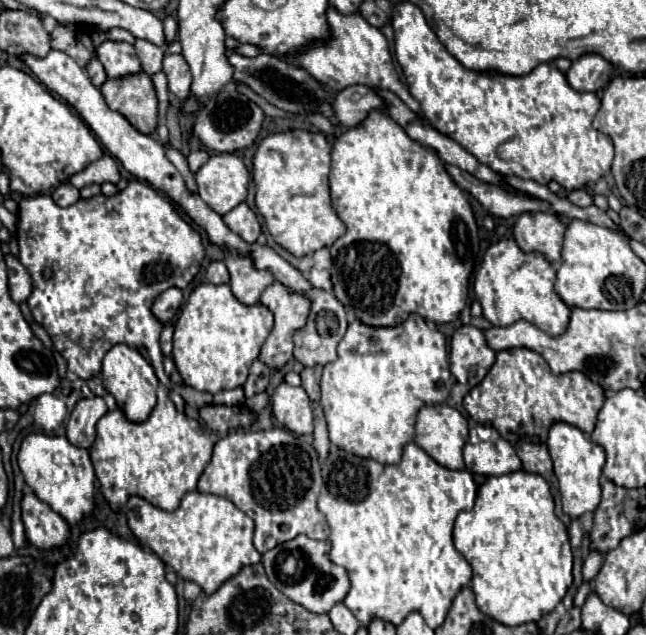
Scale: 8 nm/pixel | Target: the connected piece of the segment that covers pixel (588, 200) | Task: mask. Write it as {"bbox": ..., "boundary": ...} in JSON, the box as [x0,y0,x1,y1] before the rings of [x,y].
{"bbox":[568,189,592,207],"boundary":[[[584,189],[570,191],[570,193],[568,193],[568,201],[574,203],[574,205],[578,205],[578,207],[588,207],[588,205],[592,205],[592,197],[590,197]]]}

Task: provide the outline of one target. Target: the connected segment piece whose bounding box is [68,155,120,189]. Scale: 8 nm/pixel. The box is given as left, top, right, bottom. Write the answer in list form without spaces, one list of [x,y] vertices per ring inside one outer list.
[[[104,155],[102,159],[90,163],[90,165],[88,165],[86,169],[82,169],[80,173],[72,175],[68,181],[70,181],[76,189],[82,189],[82,187],[94,185],[94,183],[96,183],[96,185],[102,185],[102,183],[106,183],[106,181],[110,181],[110,183],[116,185],[116,183],[120,181],[118,163],[116,163],[114,157]]]

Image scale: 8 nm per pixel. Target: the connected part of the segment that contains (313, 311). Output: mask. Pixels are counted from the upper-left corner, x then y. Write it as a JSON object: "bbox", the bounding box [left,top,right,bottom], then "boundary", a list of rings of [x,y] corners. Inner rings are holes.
{"bbox":[294,287,348,367],"boundary":[[[308,287],[308,289],[304,289],[304,295],[310,299],[310,315],[308,315],[306,325],[294,333],[294,359],[300,361],[302,367],[332,363],[338,357],[336,347],[348,327],[346,311],[344,311],[342,303],[338,303],[338,299],[328,291]]]}

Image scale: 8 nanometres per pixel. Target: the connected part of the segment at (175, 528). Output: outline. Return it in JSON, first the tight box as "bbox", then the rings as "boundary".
{"bbox":[126,491,262,595],"boundary":[[[190,491],[174,513],[162,511],[142,497],[130,497],[126,517],[128,527],[144,547],[156,553],[182,579],[198,583],[208,595],[226,579],[232,579],[242,567],[262,561],[262,555],[252,545],[254,521],[236,509],[234,503],[218,495]]]}

